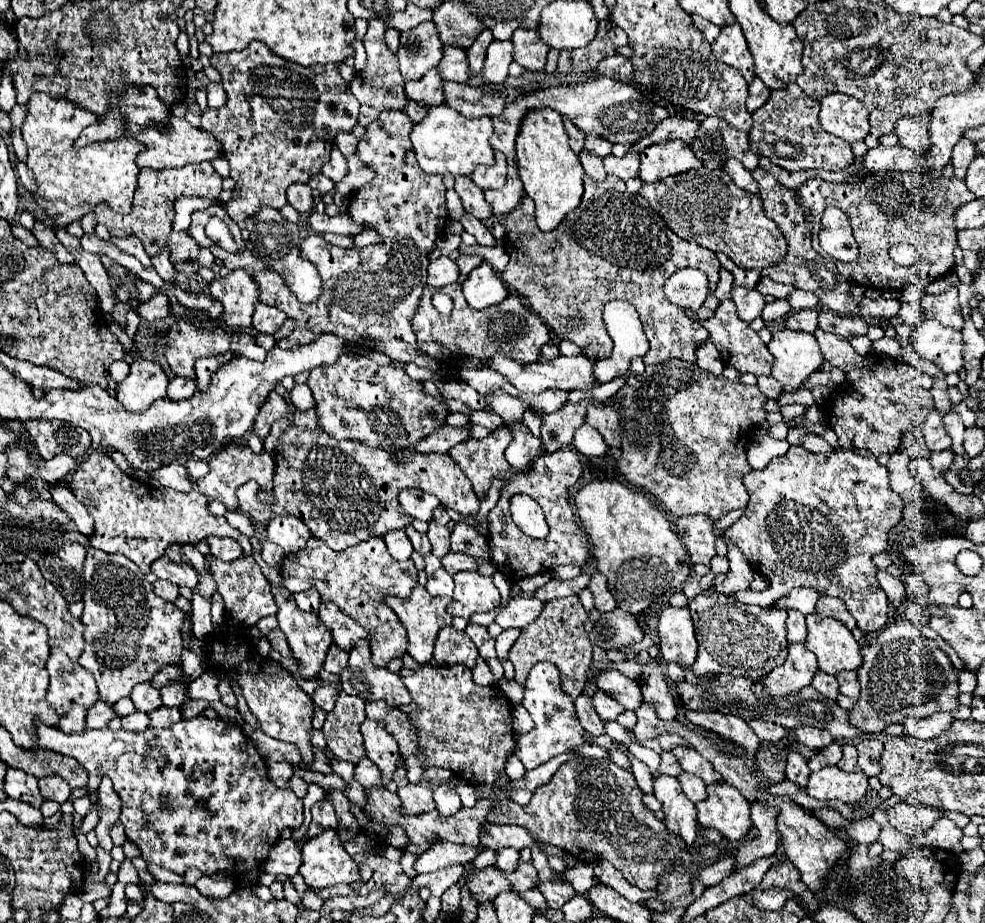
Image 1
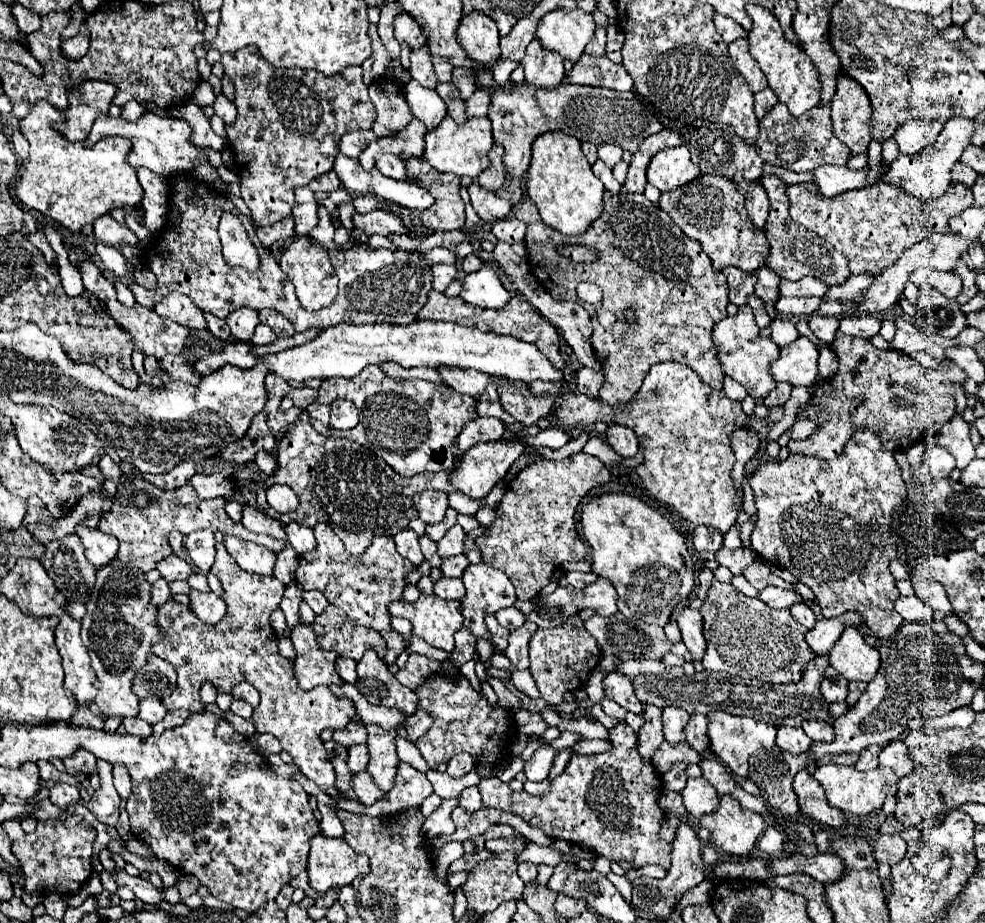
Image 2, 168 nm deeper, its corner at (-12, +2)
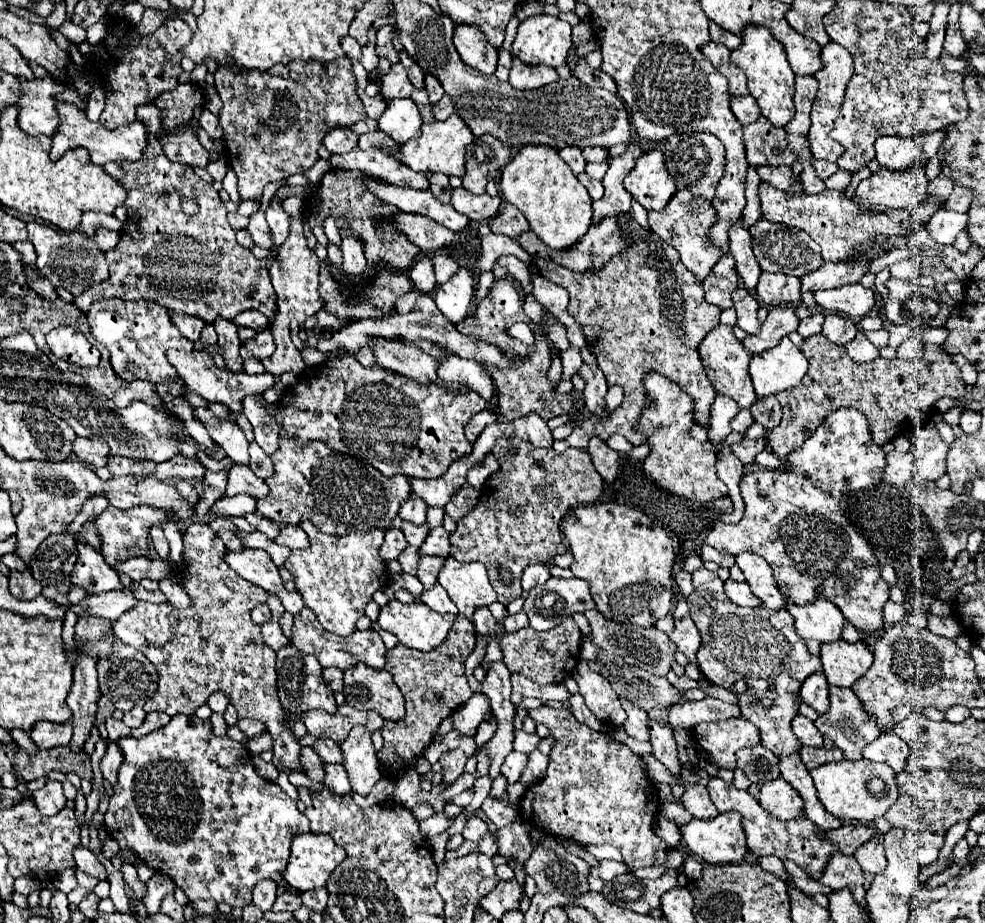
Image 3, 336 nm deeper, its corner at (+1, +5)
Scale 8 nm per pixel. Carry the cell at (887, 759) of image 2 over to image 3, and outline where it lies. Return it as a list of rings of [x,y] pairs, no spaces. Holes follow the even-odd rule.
[[[882,732],[874,742],[864,748],[864,758],[872,762],[886,762],[896,774],[900,774],[910,756],[910,748],[892,732]]]

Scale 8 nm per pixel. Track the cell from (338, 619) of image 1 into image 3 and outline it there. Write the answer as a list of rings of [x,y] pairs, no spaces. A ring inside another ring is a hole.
[[[304,608],[300,614],[294,616],[292,644],[304,654],[314,654],[324,668],[336,666],[340,670],[346,670],[348,666],[354,666],[356,662],[364,662],[364,664],[380,670],[380,668],[384,668],[384,662],[386,662],[386,648],[376,630],[366,630],[366,632],[356,630],[350,636],[338,636],[338,634],[324,630],[324,626],[320,626],[316,614],[310,608]]]

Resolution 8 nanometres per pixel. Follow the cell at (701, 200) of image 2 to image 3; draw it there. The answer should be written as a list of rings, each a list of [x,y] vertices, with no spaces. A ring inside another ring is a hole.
[[[686,188],[678,190],[662,210],[648,212],[650,230],[656,236],[660,236],[662,240],[668,240],[678,250],[682,264],[700,280],[704,280],[708,276],[708,272],[712,270],[712,266],[716,264],[716,260],[720,260],[724,256],[724,252],[716,246],[712,246],[712,242],[708,238],[708,230],[712,228],[712,224],[716,220],[718,220],[718,214],[716,214],[716,208],[712,206],[712,202],[706,198],[694,196]]]

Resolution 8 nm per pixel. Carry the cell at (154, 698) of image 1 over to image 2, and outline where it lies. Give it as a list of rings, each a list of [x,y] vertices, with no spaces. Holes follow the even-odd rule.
[[[147,697],[147,699],[141,701],[139,719],[147,721],[147,723],[151,723],[151,725],[157,723],[157,721],[161,721],[161,719],[165,717],[165,713],[167,713],[167,709],[163,707],[163,703],[161,703],[159,699],[155,699],[155,697]]]

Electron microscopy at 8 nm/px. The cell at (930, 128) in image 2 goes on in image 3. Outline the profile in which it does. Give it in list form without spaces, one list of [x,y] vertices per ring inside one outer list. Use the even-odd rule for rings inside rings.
[[[884,136],[876,140],[876,158],[880,166],[888,170],[906,170],[912,164],[918,164],[920,161],[928,161],[934,157],[939,148],[927,150],[922,154],[920,140],[916,136],[900,138],[900,136]]]

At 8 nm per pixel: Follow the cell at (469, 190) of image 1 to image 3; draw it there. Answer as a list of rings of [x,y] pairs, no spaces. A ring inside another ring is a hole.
[[[454,188],[452,192],[452,206],[474,222],[490,220],[498,212],[500,204],[502,204],[500,196],[490,196],[490,194],[476,196],[466,188]]]

